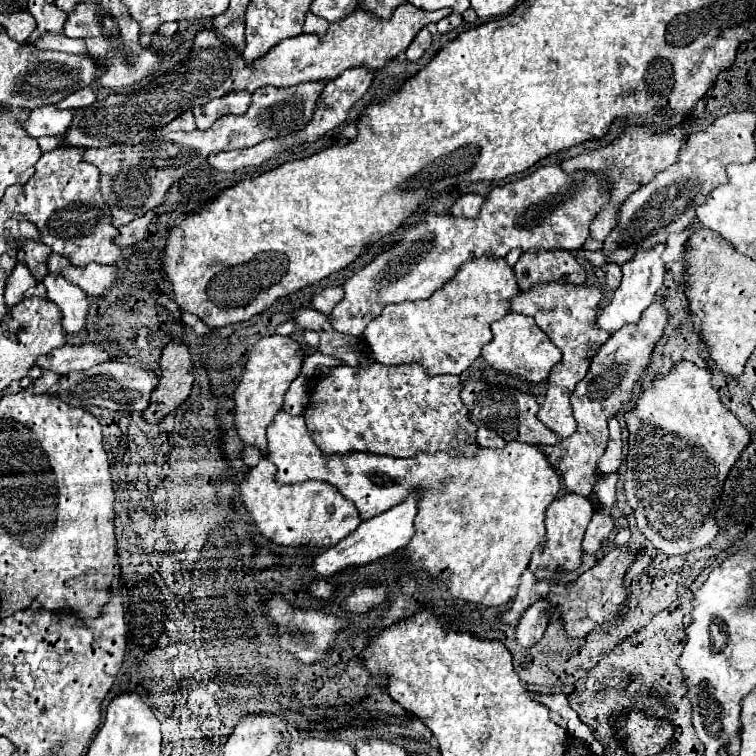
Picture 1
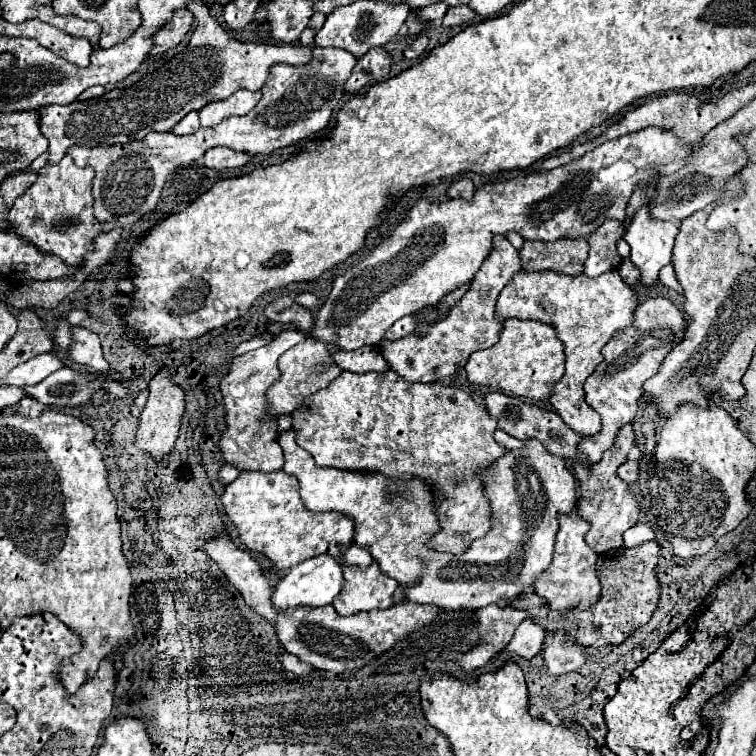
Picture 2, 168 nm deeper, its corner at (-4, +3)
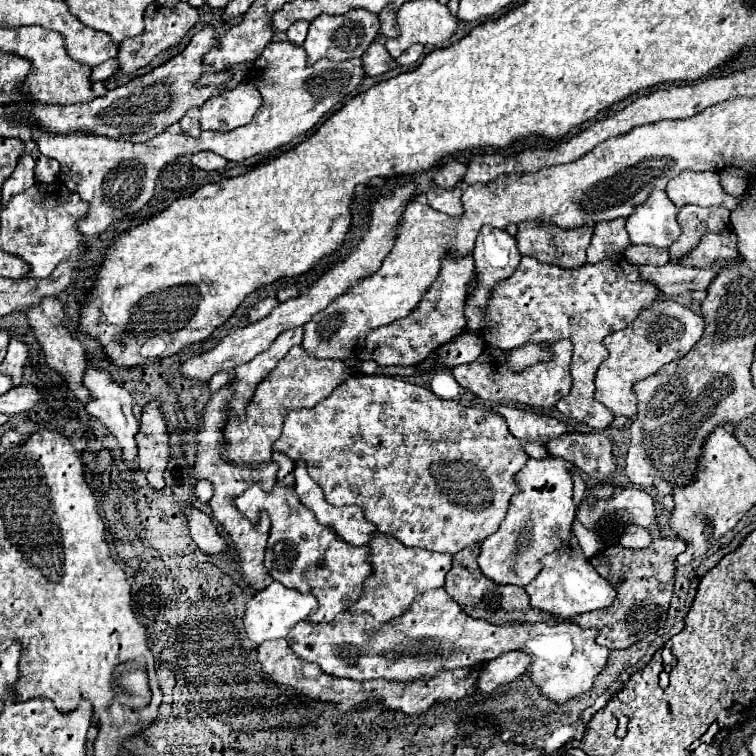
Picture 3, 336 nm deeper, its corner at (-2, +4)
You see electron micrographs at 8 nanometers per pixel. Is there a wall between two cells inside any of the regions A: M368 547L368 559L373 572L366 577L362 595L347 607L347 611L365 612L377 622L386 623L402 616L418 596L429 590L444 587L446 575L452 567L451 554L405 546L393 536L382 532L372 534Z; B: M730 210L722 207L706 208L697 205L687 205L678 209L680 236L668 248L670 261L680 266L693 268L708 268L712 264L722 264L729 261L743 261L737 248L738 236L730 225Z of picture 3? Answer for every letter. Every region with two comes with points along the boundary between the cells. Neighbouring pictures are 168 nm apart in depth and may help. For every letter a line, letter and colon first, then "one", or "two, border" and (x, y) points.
A: one
B: two, border (729, 224), (718, 232), (707, 231), (678, 261), (679, 263)

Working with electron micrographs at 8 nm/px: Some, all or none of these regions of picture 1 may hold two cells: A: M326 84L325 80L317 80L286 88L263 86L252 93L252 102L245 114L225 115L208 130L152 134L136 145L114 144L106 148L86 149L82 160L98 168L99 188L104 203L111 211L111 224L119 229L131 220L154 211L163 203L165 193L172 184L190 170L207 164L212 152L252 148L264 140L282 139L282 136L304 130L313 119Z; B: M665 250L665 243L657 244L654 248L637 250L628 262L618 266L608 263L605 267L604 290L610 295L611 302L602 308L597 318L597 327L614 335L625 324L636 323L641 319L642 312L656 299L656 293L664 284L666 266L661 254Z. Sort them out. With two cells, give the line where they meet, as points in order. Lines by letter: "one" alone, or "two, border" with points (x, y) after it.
A: one
B: two, border (620, 266), (620, 283), (610, 295)

